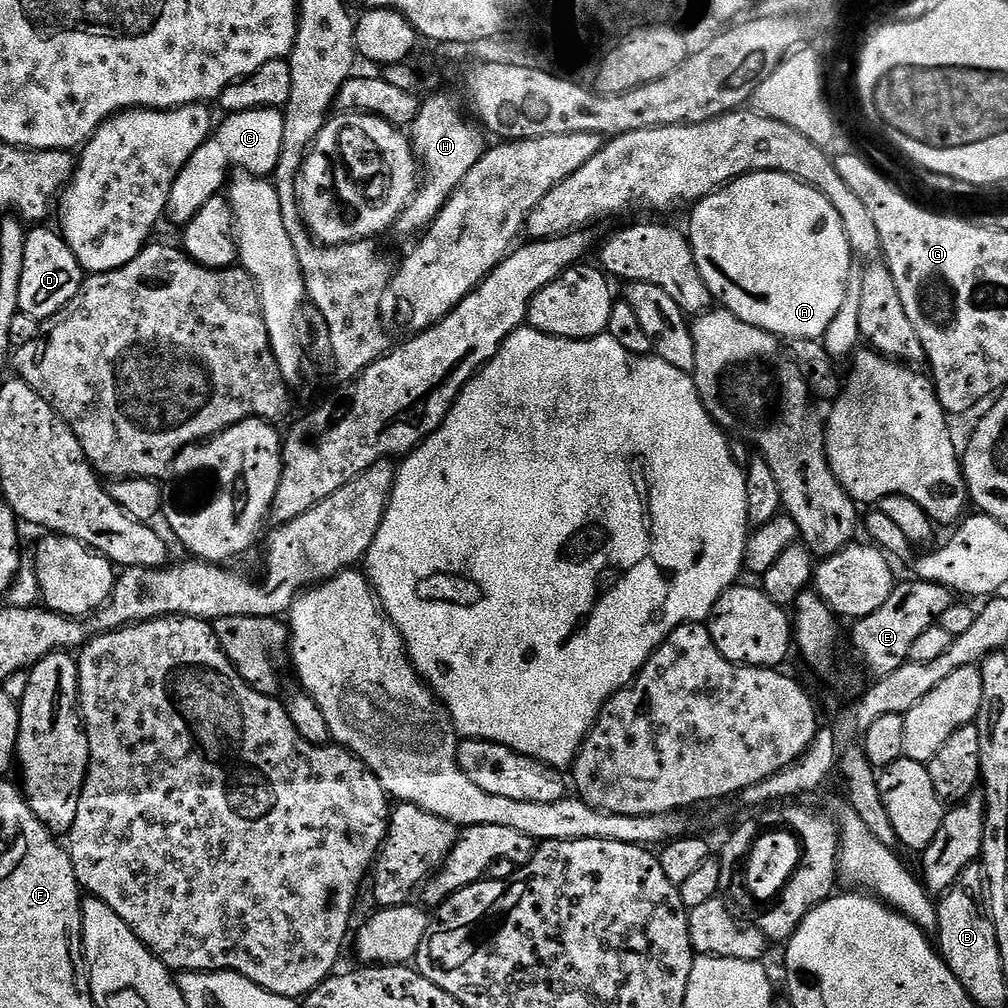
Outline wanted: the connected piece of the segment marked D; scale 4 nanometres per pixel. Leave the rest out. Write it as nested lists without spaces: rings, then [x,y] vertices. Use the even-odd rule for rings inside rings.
[[[36,226],[33,227],[36,229],[28,232],[26,258],[22,258],[22,282],[18,290],[18,302],[20,311],[38,318],[41,322],[48,322],[59,317],[79,297],[86,273],[80,267],[78,258],[74,258],[74,250],[70,250],[59,231],[52,229],[51,232],[44,227],[48,226]]]

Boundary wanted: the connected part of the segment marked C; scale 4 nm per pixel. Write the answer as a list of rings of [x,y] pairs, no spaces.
[[[259,108],[258,110],[250,110],[249,112],[234,112],[223,117],[224,121],[219,121],[218,127],[213,131],[212,135],[209,136],[208,141],[206,141],[201,148],[194,150],[194,154],[190,158],[190,162],[186,162],[186,166],[182,166],[182,174],[178,174],[178,178],[174,182],[174,190],[170,190],[170,202],[168,203],[168,211],[166,213],[167,219],[170,221],[173,220],[177,226],[183,226],[194,218],[194,214],[198,214],[198,210],[202,210],[202,206],[206,206],[206,202],[210,202],[210,198],[221,195],[225,191],[226,185],[229,183],[230,175],[228,176],[228,171],[231,170],[232,164],[239,170],[241,173],[258,176],[261,178],[268,178],[273,175],[280,161],[280,155],[282,154],[282,138],[284,137],[284,113],[281,109],[278,108]]]

